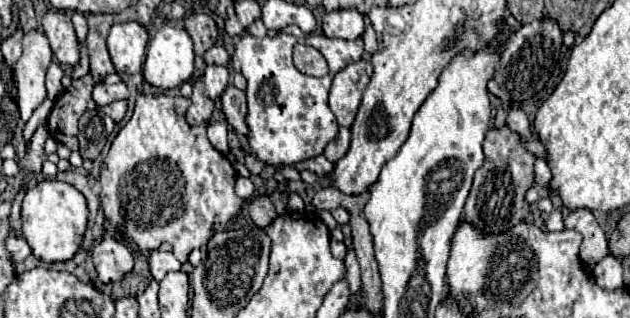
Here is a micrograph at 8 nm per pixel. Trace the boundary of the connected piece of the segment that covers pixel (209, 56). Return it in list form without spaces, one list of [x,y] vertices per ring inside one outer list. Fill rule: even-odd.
[[[214,45],[212,49],[208,49],[204,53],[202,59],[204,59],[206,65],[226,65],[230,61],[230,55],[228,55],[228,51],[222,45]]]

